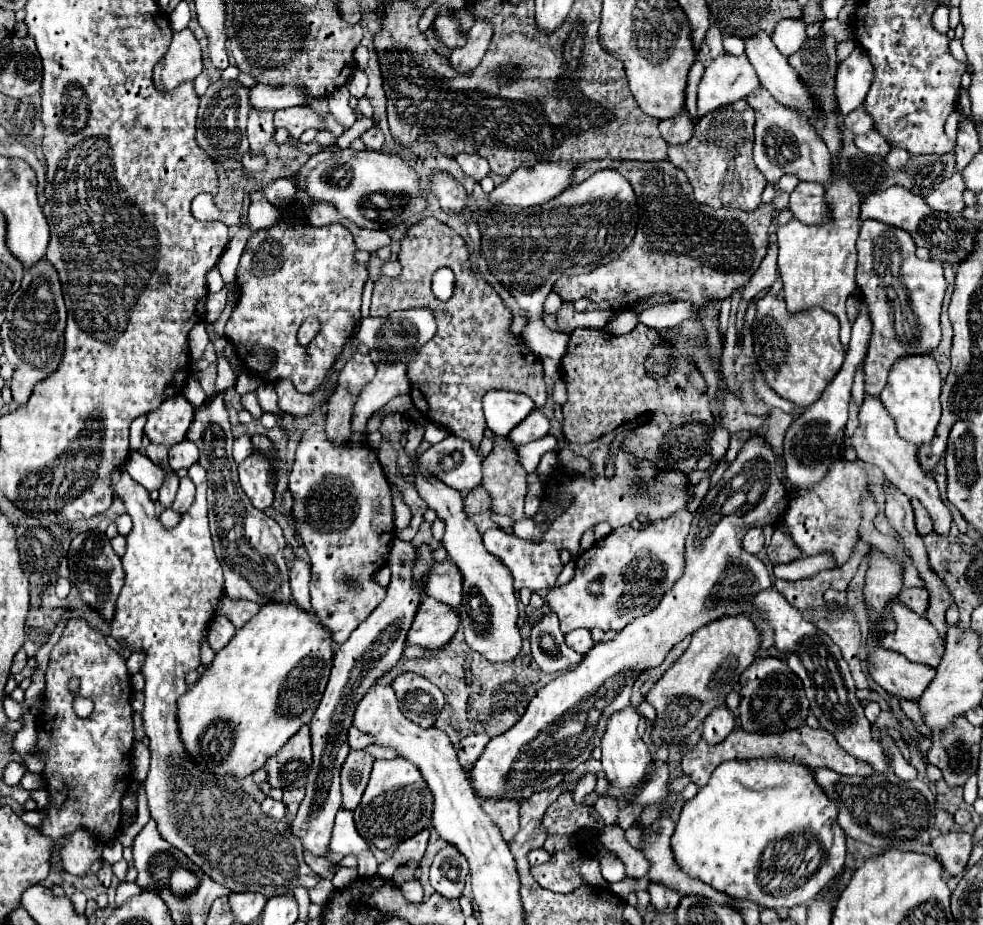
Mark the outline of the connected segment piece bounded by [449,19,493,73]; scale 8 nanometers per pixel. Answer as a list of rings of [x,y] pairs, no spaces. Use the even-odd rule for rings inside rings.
[[[483,19],[475,21],[475,25],[467,31],[465,47],[455,49],[451,53],[449,65],[455,67],[461,73],[473,71],[481,63],[481,59],[483,59],[483,55],[485,55],[485,51],[489,47],[491,37],[493,37],[493,25],[483,21]]]

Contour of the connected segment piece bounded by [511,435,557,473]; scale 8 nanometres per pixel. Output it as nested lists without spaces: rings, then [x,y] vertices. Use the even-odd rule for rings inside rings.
[[[545,435],[541,439],[525,443],[525,445],[517,445],[511,441],[511,449],[517,453],[517,459],[527,473],[535,473],[541,457],[555,447],[557,447],[557,439],[553,435]]]

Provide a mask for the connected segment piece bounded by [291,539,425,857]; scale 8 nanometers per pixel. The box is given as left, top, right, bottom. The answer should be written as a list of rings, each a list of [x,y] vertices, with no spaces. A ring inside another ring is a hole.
[[[393,539],[387,561],[387,565],[391,567],[391,583],[387,587],[387,595],[383,603],[377,605],[377,609],[353,631],[353,635],[343,645],[337,645],[331,677],[323,693],[323,699],[309,723],[313,743],[313,767],[307,777],[307,795],[299,805],[299,811],[291,823],[291,831],[303,841],[303,849],[311,851],[315,857],[327,855],[333,821],[337,811],[341,809],[339,771],[351,751],[347,743],[347,733],[353,725],[357,703],[379,681],[379,677],[393,669],[401,659],[407,631],[411,629],[413,617],[421,605],[425,583],[413,581],[415,561],[417,549],[411,543]]]

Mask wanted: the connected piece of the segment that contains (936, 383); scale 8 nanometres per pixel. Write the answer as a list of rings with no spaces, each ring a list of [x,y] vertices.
[[[913,355],[911,359],[899,359],[893,365],[889,381],[881,393],[881,403],[893,417],[897,433],[905,441],[921,447],[925,443],[931,443],[931,439],[935,437],[935,429],[941,419],[941,403],[939,403],[941,385],[943,385],[941,373],[931,355],[917,355],[917,357]]]

